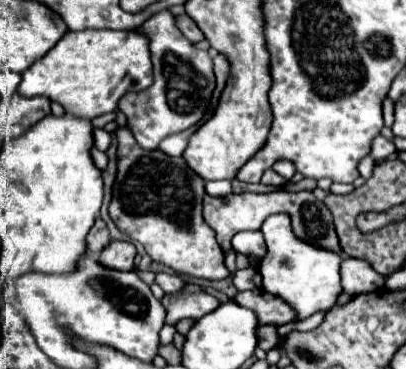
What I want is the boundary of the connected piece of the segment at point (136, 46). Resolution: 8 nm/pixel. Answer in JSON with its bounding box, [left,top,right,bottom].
[19,31,153,119]

